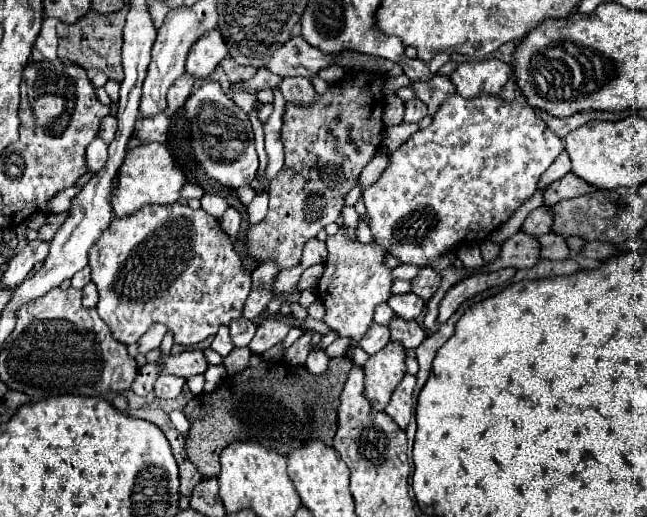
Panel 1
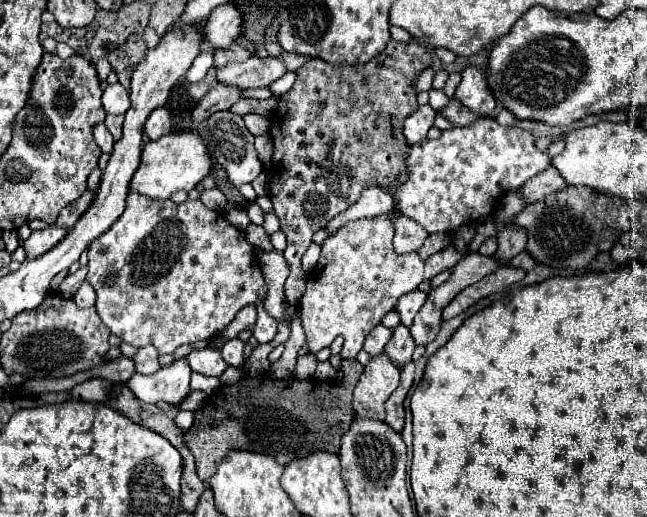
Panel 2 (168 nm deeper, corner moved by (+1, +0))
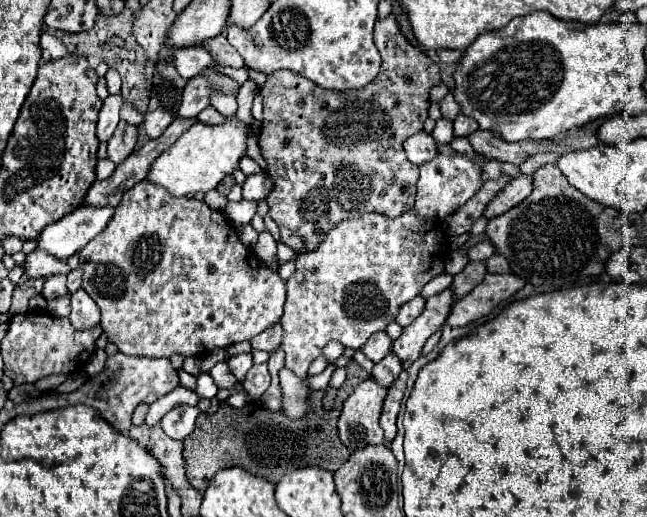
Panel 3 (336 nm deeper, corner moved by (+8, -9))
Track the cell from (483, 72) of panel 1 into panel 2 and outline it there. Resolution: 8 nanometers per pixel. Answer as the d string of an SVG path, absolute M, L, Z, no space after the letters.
M468 65L460 73L462 81L456 87L456 99L468 107L472 113L490 115L496 109L496 99L490 93L490 85L486 83L486 71L474 65Z

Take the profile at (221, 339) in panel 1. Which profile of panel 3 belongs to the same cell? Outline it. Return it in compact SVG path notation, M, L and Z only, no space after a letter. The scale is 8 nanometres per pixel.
M237 354L237 356L231 356L227 360L227 364L229 364L231 372L235 374L235 378L243 380L245 374L247 374L247 370L253 366L253 360L251 360L251 354Z

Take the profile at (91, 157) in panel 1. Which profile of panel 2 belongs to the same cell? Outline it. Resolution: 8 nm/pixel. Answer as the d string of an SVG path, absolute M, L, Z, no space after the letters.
M100 123L100 125L94 127L94 141L96 141L96 145L100 147L102 153L112 153L114 139L112 139L112 135L108 133L108 129L104 127L104 123Z

